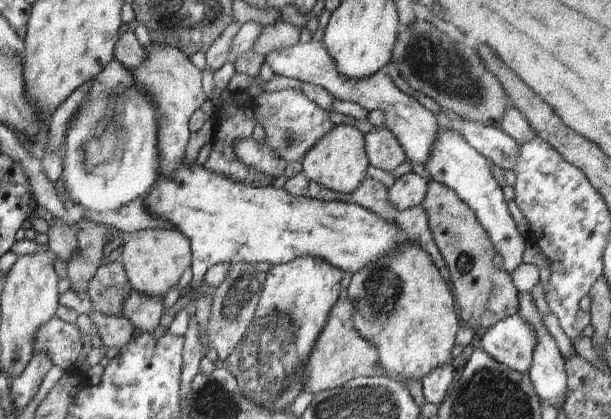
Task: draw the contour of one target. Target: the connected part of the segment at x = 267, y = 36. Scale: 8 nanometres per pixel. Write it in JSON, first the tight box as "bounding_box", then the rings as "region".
{"bounding_box":[252,20,300,56],"region":[[[282,20],[274,25],[264,26],[252,50],[265,56],[271,51],[294,46],[300,41],[300,33],[296,26]]]}

